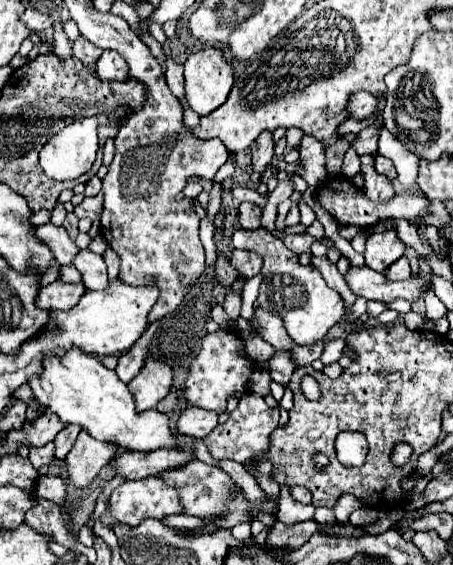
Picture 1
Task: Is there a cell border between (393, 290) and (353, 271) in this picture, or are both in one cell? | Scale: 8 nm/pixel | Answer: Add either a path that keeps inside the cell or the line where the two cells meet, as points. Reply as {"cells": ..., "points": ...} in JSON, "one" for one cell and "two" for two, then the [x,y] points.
{"cells":"one","points":[[377,289]]}

